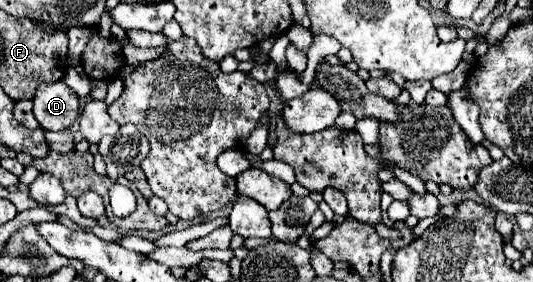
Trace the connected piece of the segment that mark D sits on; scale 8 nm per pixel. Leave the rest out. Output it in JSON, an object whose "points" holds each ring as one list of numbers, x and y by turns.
{"points":[[62,80,50,84,44,82,36,90,32,112,44,130,70,128,80,114,78,96]]}

